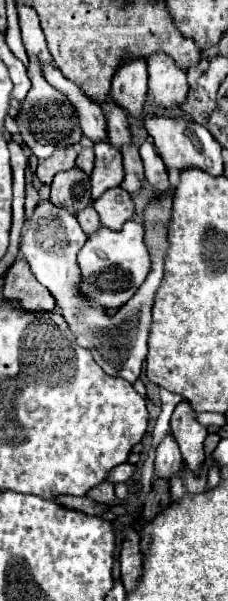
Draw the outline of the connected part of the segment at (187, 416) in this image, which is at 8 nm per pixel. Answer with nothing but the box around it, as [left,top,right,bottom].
[170,401,208,471]

